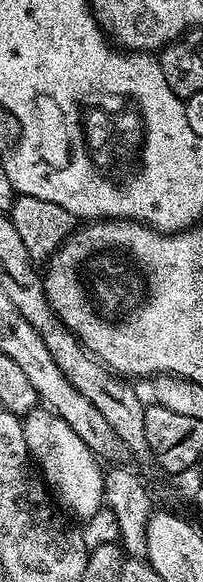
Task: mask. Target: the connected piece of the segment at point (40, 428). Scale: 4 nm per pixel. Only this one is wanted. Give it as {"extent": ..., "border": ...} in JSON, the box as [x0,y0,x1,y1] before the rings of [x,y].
{"extent":[22,409,104,519],"border":[[[33,409],[22,419],[24,441],[30,450],[30,458],[44,476],[44,482],[53,498],[74,515],[90,519],[104,507],[104,467],[93,451],[76,437],[72,425],[49,409]]]}

